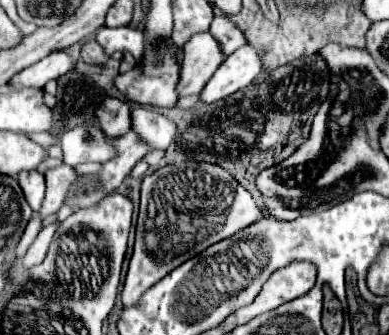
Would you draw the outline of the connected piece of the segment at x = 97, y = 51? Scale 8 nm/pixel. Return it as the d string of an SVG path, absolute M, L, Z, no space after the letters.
M87 41L83 45L81 57L85 63L91 63L91 65L105 65L109 61L109 55L103 51L103 47L95 45L95 41Z

